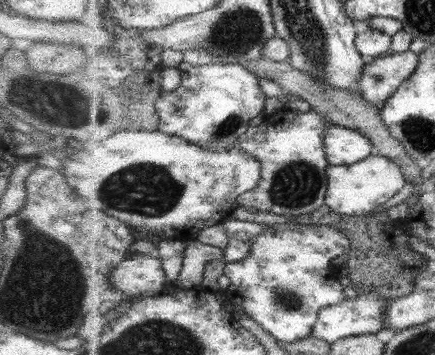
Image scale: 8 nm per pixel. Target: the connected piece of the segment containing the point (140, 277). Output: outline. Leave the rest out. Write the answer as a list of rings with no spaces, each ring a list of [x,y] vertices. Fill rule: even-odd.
[[[132,253],[113,271],[111,283],[124,296],[136,298],[148,291],[159,291],[169,284],[156,253]]]

